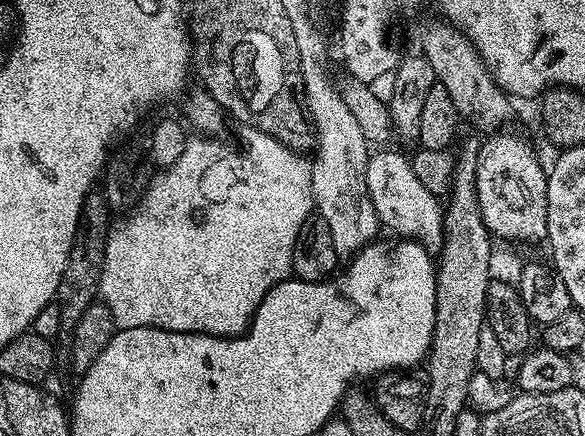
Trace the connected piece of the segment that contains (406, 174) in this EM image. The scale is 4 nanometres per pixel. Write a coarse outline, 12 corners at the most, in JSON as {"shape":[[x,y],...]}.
{"shape":[[408,155],[365,166],[382,229],[430,250],[445,237],[442,201]]}

